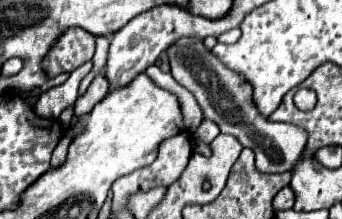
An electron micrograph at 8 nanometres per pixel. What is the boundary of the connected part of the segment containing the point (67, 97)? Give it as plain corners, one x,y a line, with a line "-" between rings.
87,62
85,66
73,70
73,74
67,78
65,84
61,84
61,86
57,86
53,90
47,90
45,94
41,94
37,104
35,104
35,112
39,116
43,116
43,118
49,118
49,116
51,118
59,118
59,114
67,106
75,104
75,100
79,96
79,92
77,92
79,84
89,74
89,70
91,70
91,62

